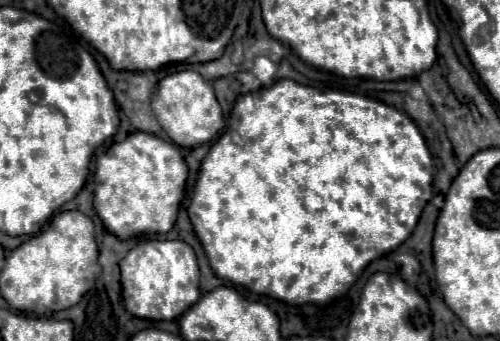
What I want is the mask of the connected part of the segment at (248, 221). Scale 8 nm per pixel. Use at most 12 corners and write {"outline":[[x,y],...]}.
{"outline":[[237,98],[187,212],[219,278],[343,296],[432,197],[405,112]]}

